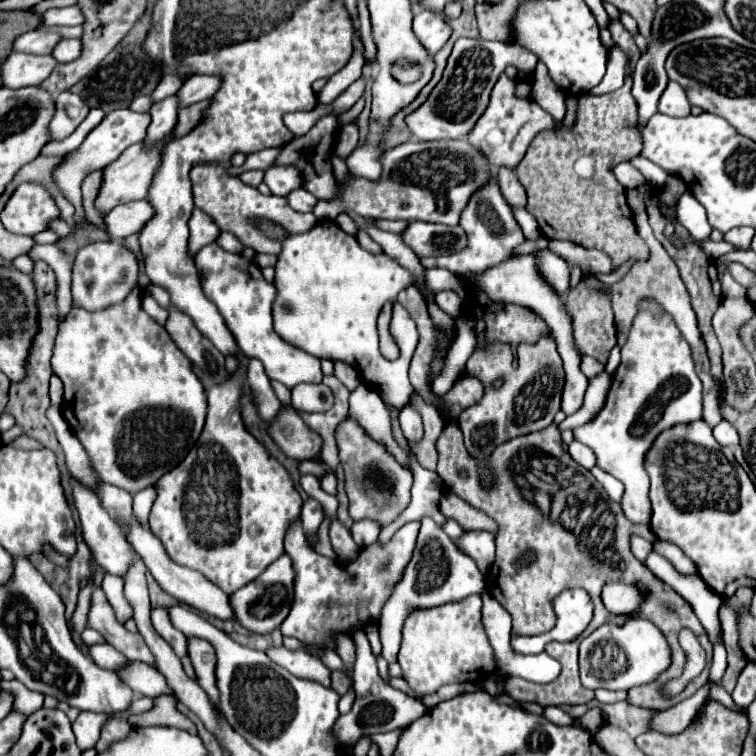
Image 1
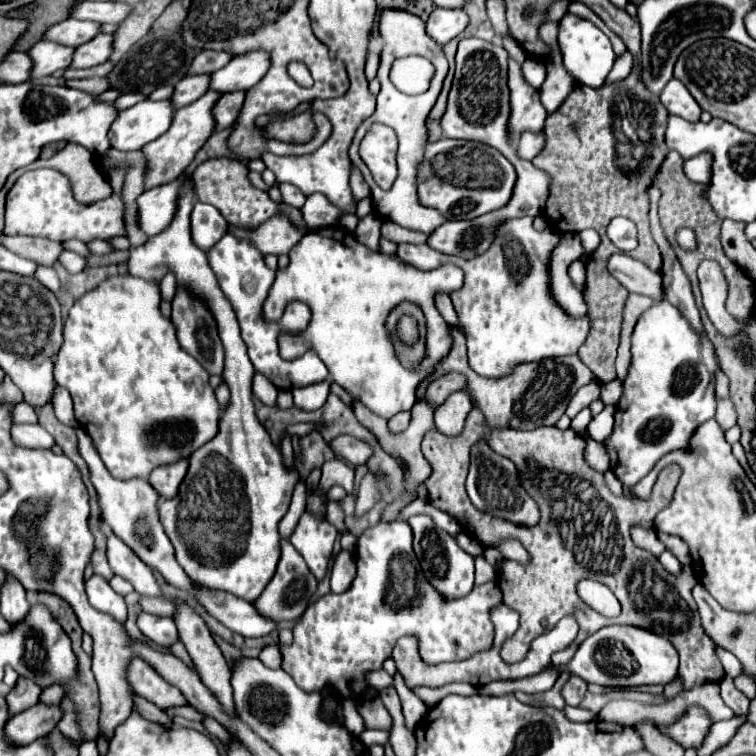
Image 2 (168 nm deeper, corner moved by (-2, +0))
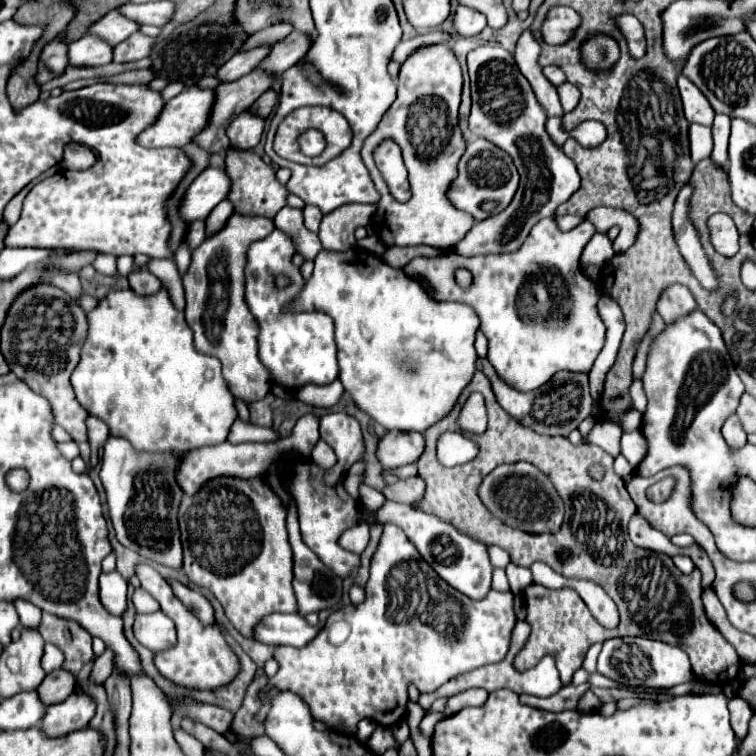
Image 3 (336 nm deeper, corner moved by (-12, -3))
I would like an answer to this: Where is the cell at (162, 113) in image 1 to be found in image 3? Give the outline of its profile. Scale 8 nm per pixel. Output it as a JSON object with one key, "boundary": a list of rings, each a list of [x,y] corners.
{"boundary":[[[260,45],[260,47],[248,49],[248,51],[236,53],[228,63],[224,63],[220,67],[220,71],[216,73],[216,77],[222,83],[230,83],[230,81],[240,79],[242,75],[248,75],[248,71],[256,69],[270,55],[270,49],[272,49],[270,45]]]}

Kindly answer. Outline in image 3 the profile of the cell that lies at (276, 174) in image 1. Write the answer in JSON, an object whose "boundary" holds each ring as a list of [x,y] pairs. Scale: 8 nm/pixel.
{"boundary":[[[306,205],[306,209],[304,209],[304,225],[306,225],[308,229],[312,229],[314,233],[318,233],[320,219],[322,219],[320,209],[314,207],[314,205]]]}

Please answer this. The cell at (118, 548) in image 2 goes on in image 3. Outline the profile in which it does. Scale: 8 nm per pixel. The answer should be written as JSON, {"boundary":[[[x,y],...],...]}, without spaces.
{"boundary":[[[138,565],[136,575],[138,575],[142,587],[154,599],[158,599],[160,609],[168,617],[172,617],[172,621],[176,623],[176,631],[178,631],[178,643],[172,649],[158,651],[154,655],[158,673],[162,677],[166,677],[168,681],[172,681],[174,685],[188,687],[188,689],[210,689],[212,691],[212,689],[232,683],[240,671],[240,661],[238,661],[238,655],[226,643],[218,623],[216,621],[212,625],[200,623],[200,619],[196,619],[196,615],[190,609],[186,609],[182,605],[182,601],[172,593],[170,583],[158,571],[154,571],[150,565]]]}

